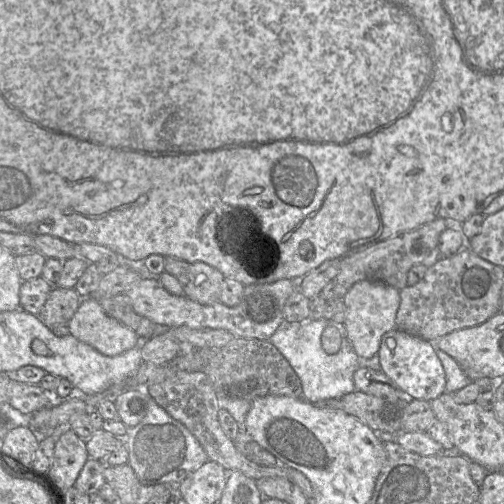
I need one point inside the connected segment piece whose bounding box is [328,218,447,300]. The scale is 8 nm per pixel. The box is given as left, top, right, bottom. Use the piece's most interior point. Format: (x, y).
(389, 261)

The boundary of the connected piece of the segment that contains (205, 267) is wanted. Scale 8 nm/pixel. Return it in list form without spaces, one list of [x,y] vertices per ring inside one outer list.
[[[165,256],[165,271],[181,283],[186,297],[199,304],[219,302],[225,276],[204,262],[187,262]]]

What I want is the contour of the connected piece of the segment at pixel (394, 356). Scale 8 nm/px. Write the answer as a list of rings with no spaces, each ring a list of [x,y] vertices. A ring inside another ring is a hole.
[[[394,328],[386,332],[377,352],[381,370],[402,390],[409,399],[431,401],[445,393],[446,375],[438,358],[435,345],[417,335]]]

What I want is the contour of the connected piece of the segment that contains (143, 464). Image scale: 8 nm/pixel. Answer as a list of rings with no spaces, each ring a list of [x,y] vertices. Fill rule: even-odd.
[[[153,398],[149,401],[145,417],[128,429],[124,443],[129,453],[128,464],[143,485],[180,484],[209,460],[196,437]]]

